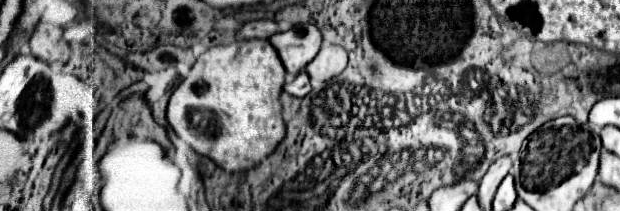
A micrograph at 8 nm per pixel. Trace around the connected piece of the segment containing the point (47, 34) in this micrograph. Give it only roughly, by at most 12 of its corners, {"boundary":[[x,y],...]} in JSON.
{"boundary":[[39,22],[29,42],[31,54],[47,64],[67,64],[71,48],[63,30]]}

